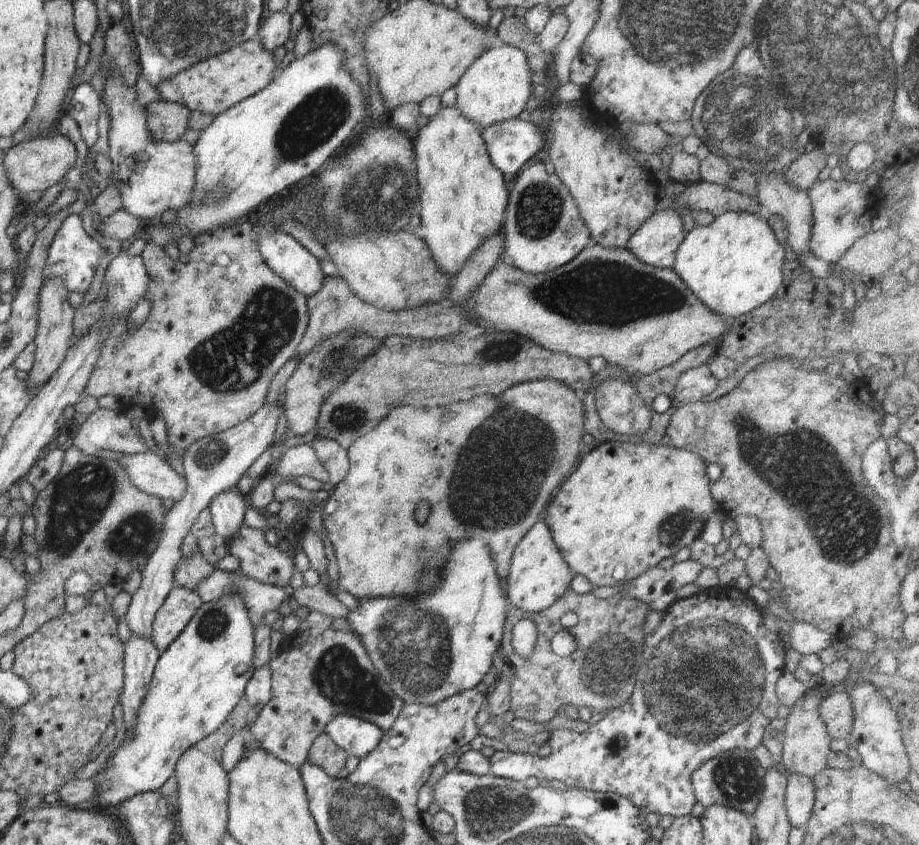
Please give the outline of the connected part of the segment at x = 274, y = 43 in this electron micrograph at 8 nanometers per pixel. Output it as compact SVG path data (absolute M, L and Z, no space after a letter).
M286 9L277 13L267 12L261 22L255 41L273 53L279 46L284 46L288 40L290 24L291 17Z

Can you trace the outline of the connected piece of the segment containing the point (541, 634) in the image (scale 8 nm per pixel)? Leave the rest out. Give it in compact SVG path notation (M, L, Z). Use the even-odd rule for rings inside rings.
M571 588L568 589L550 608L539 613L529 613L509 604L504 623L504 634L502 635L501 647L505 654L506 663L514 670L514 679L511 682L510 708L515 718L522 718L528 722L544 724L551 721L557 714L558 708L566 704L576 707L588 706L594 712L608 712L610 709L618 708L630 700L631 694L635 690L638 675L641 673L641 659L646 647L644 621L646 613L651 610L646 603L636 599L625 597L617 593L614 596L599 599L593 593L579 595ZM567 612L575 612L578 616L578 623L568 629L568 634L572 634L576 639L576 650L568 656L561 657L552 652L550 640L557 632L563 628L560 625L560 618ZM522 619L531 620L537 630L537 641L534 645L532 656L523 659L518 656L511 647L512 629L515 622Z

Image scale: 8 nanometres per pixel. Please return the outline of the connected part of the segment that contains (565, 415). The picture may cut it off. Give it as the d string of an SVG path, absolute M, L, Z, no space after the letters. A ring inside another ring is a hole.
M550 377L521 382L506 389L498 396L476 395L462 401L454 401L454 404L447 403L440 408L412 408L408 405L395 407L394 412L384 422L380 421L380 426L375 426L365 435L358 437L347 448L349 472L346 478L331 492L330 498L338 502L338 509L323 520L323 525L336 551L340 590L350 592L357 599L428 592L432 588L432 584L436 584L438 570L444 564L444 554L440 554L440 550L444 546L450 546L452 540L468 540L468 538L482 538L490 544L493 565L504 584L511 567L510 556L512 556L514 548L524 538L524 534L534 526L534 522L538 522L538 516L544 514L560 484L576 470L577 464L581 461L580 449L583 445L582 436L585 433L583 427L585 406L581 399L568 385ZM422 500L426 500L430 504L430 514L424 524L418 524L414 520L414 508Z

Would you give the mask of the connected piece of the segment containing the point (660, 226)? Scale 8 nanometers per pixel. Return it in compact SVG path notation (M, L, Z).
M654 210L628 239L627 249L644 264L657 269L672 269L677 248L687 232L680 212Z

